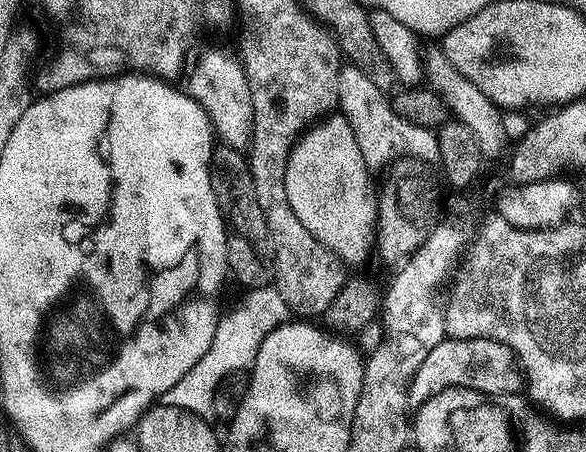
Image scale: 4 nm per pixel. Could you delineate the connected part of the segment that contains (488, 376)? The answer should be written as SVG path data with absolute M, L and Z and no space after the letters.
M445 338L418 365L418 373L408 390L409 400L423 401L444 387L472 387L484 395L511 395L522 387L522 371L514 352L494 339Z

